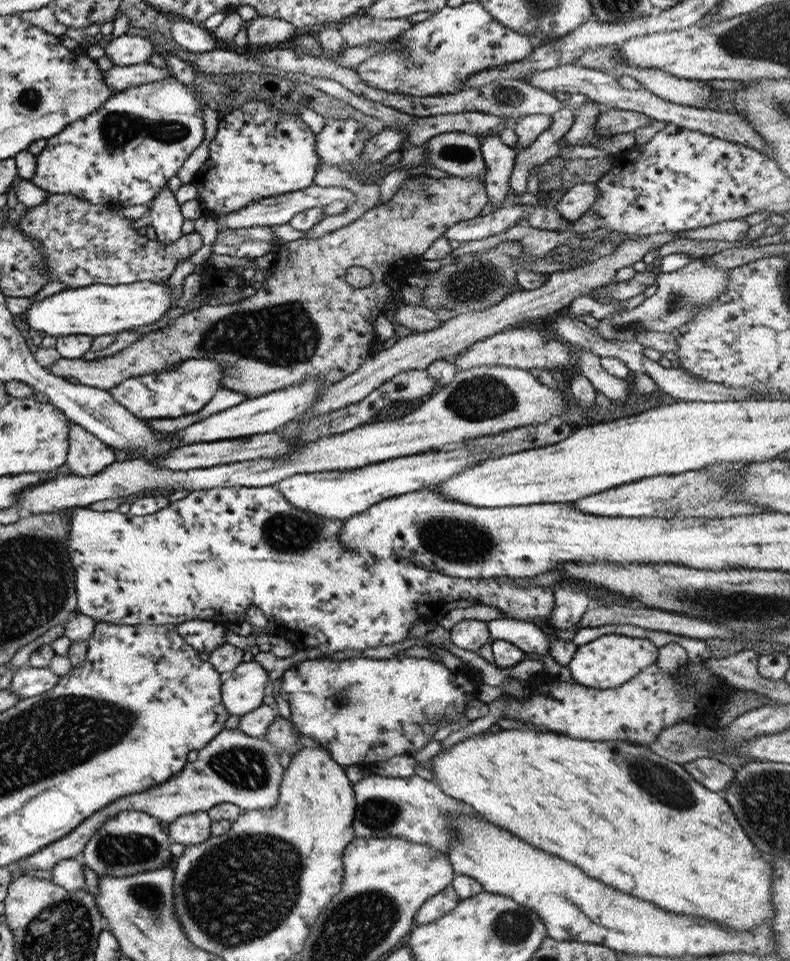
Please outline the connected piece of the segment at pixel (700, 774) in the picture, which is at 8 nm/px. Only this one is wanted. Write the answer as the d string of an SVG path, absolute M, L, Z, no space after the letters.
M717 757L696 758L695 760L684 762L682 767L695 782L715 793L723 790L727 786L727 782L731 781L737 772L722 763Z

